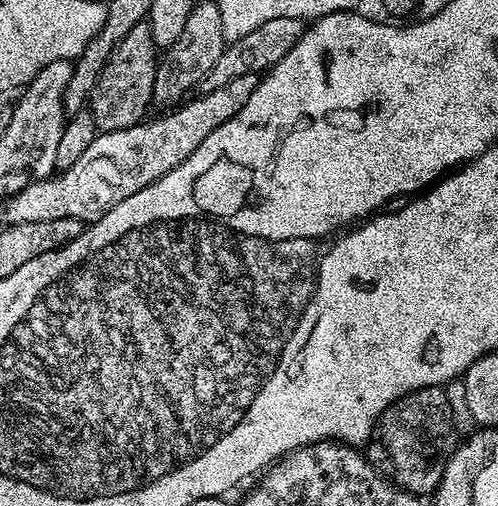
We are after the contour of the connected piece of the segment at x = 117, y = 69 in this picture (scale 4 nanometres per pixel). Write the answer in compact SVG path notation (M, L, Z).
M148 22L135 25L126 37L117 42L107 64L100 71L92 97L87 103L98 132L130 128L146 118L147 107L153 103L158 62L157 48L150 35Z

